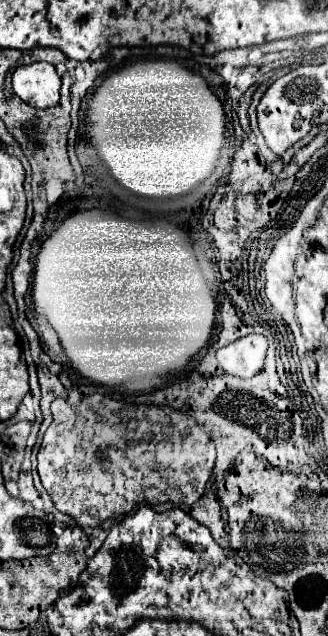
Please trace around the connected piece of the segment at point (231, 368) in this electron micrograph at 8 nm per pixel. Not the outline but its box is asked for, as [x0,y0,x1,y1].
[216,334,266,378]

